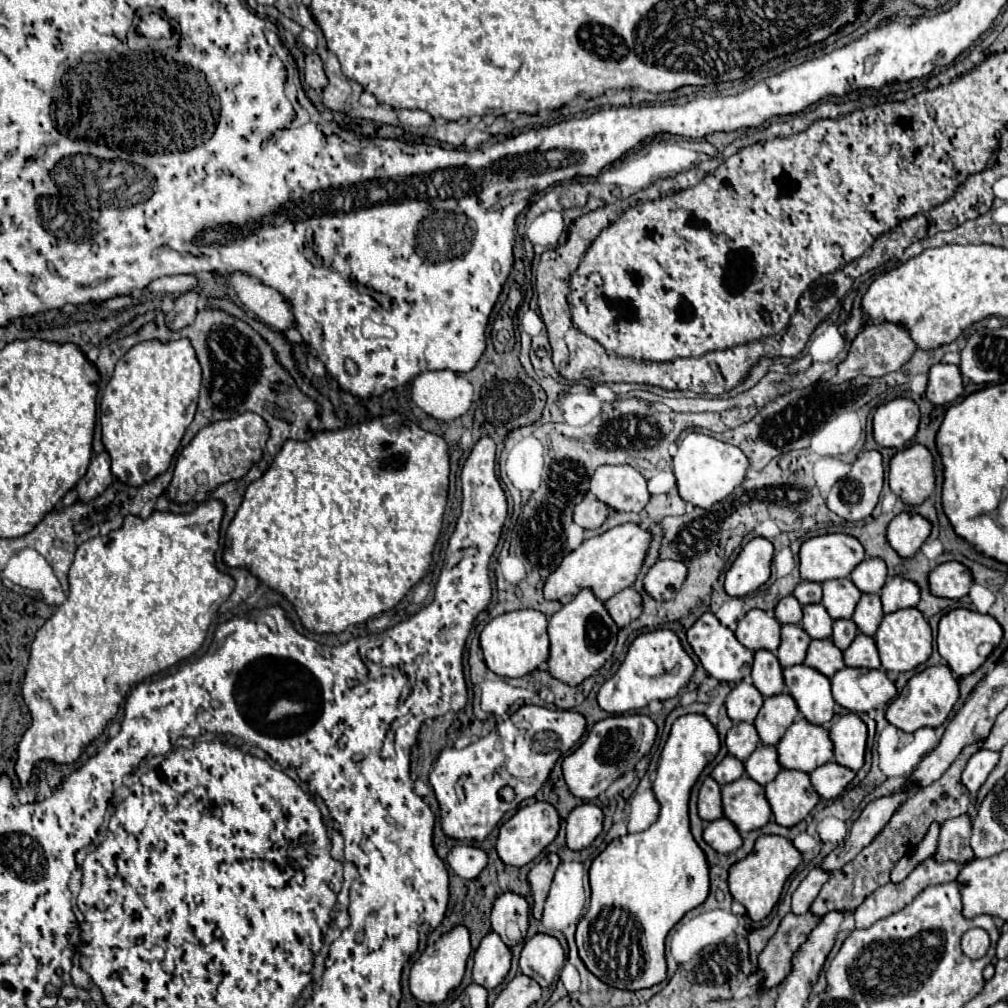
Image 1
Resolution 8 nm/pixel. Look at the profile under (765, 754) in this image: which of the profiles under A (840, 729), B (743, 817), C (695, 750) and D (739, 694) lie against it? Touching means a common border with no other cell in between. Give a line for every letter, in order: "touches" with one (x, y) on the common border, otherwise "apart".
A: apart
B: touches (754, 780)
C: apart
D: apart

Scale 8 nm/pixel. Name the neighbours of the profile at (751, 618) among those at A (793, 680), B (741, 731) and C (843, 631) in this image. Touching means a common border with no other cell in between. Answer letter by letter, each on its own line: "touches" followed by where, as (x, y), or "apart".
A: apart
B: apart
C: apart

